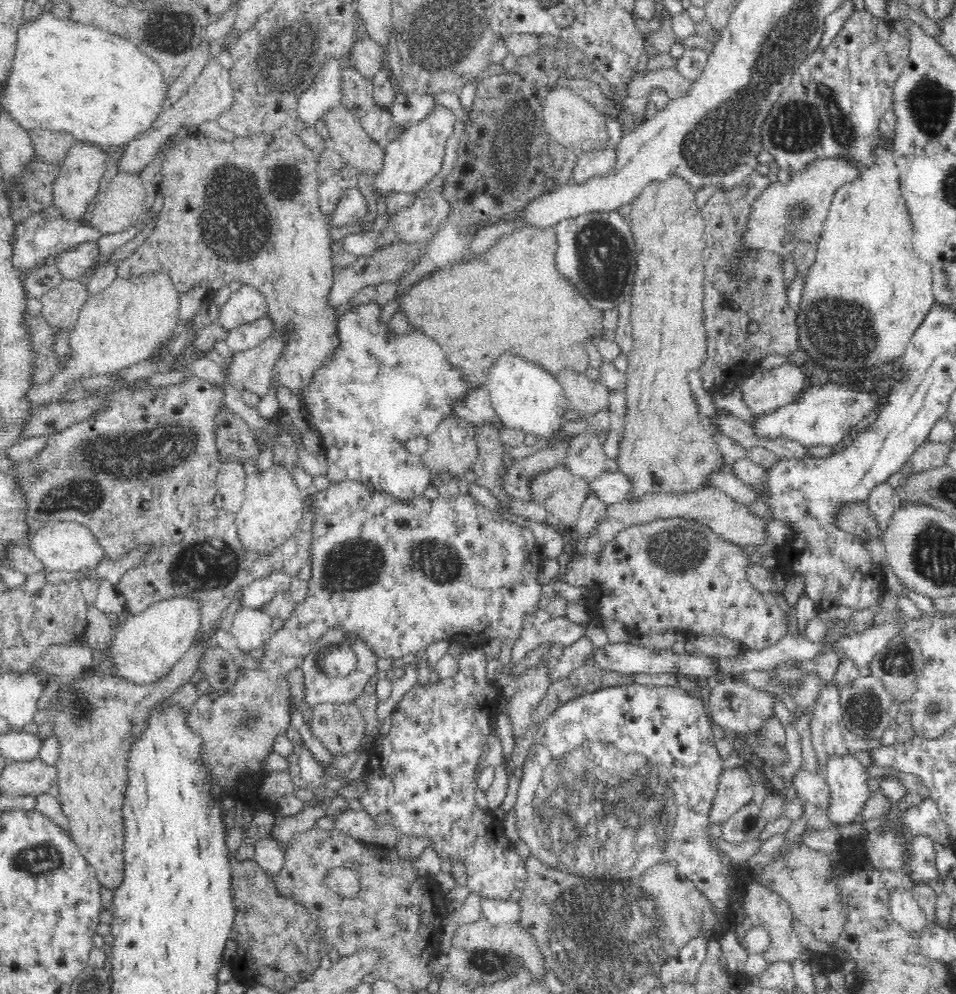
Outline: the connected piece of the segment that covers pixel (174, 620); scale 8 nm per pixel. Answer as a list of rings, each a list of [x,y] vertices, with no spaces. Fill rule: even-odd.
[[[188,595],[160,599],[148,604],[143,611],[131,614],[124,620],[112,622],[113,635],[109,647],[103,650],[101,658],[109,660],[110,671],[133,683],[152,683],[169,672],[177,660],[190,648],[202,628],[202,605],[198,599]]]

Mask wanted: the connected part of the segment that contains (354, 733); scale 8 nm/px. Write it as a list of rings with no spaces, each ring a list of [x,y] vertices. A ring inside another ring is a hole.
[[[320,704],[310,718],[316,740],[336,756],[348,755],[361,746],[364,720],[352,704]]]

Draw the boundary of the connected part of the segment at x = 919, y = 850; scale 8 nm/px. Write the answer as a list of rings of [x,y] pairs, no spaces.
[[[918,836],[913,839],[908,875],[914,882],[933,883],[937,881],[936,849],[936,844],[928,837]]]

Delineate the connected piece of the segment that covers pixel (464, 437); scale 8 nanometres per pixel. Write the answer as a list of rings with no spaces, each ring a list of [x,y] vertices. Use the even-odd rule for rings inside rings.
[[[462,418],[444,419],[428,438],[429,447],[422,459],[432,472],[439,468],[460,475],[476,461],[476,427]]]

